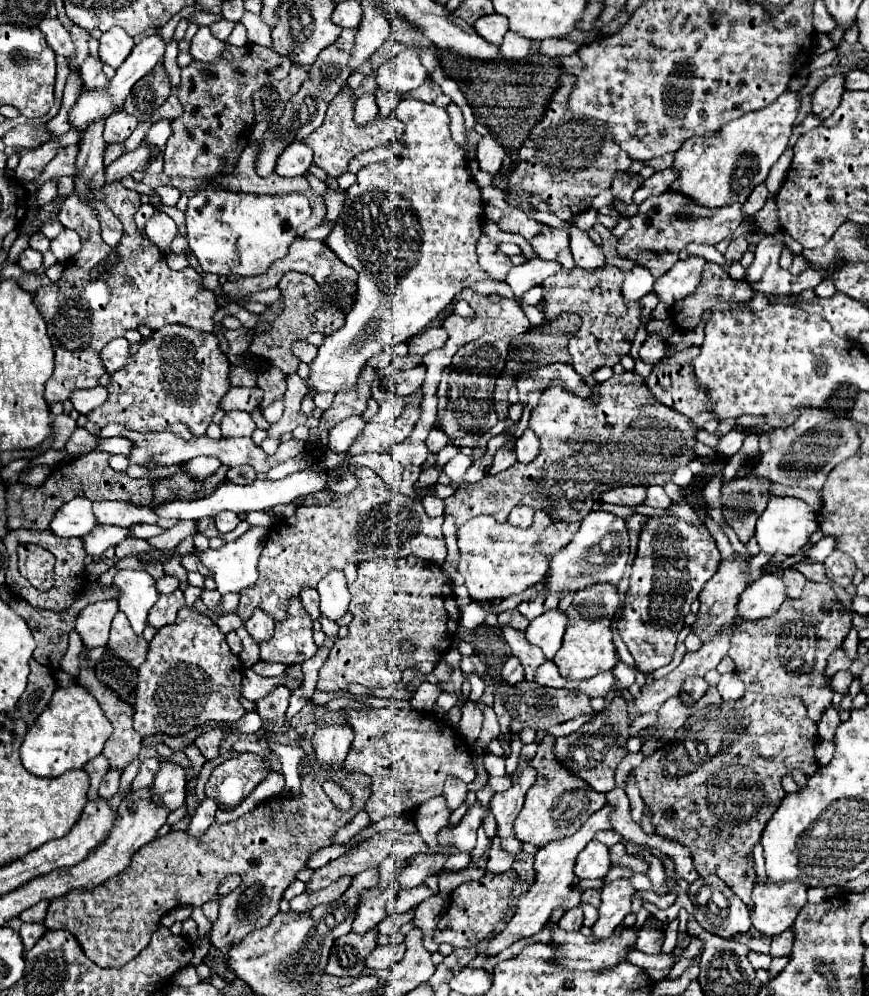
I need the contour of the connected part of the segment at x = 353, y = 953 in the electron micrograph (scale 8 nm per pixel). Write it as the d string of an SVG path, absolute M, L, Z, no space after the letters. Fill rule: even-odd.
M378 928L368 930L366 934L344 934L334 940L330 950L330 960L326 972L332 976L360 976L364 970L364 960L376 948Z

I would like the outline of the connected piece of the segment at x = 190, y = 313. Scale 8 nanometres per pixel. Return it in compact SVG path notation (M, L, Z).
M112 182L106 184L106 204L124 226L124 234L116 246L104 244L98 218L76 194L70 194L62 202L58 220L64 228L80 234L82 248L70 262L66 260L62 278L42 286L34 296L56 354L56 368L44 392L48 404L66 402L74 388L98 386L98 378L104 374L100 350L138 324L146 324L152 330L166 324L182 324L200 332L212 332L214 328L212 314L218 310L216 296L204 288L200 274L194 268L184 268L182 272L170 270L166 256L146 236L138 234L134 214L142 204L140 194L124 188L120 182Z

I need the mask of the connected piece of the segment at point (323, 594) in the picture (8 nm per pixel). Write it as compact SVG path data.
M332 570L328 576L316 586L320 594L320 614L328 620L338 620L348 612L350 592L346 588L346 578L342 570Z

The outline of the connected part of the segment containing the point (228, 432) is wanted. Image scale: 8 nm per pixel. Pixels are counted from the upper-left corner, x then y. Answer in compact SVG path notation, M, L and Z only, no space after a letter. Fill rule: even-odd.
M226 412L220 428L224 438L238 438L238 436L252 436L256 424L252 422L248 412Z

